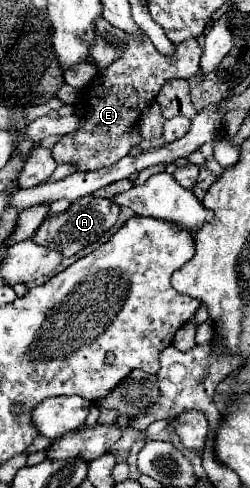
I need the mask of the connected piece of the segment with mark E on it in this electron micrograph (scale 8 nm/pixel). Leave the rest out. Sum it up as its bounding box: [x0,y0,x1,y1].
[52,37,202,171]

